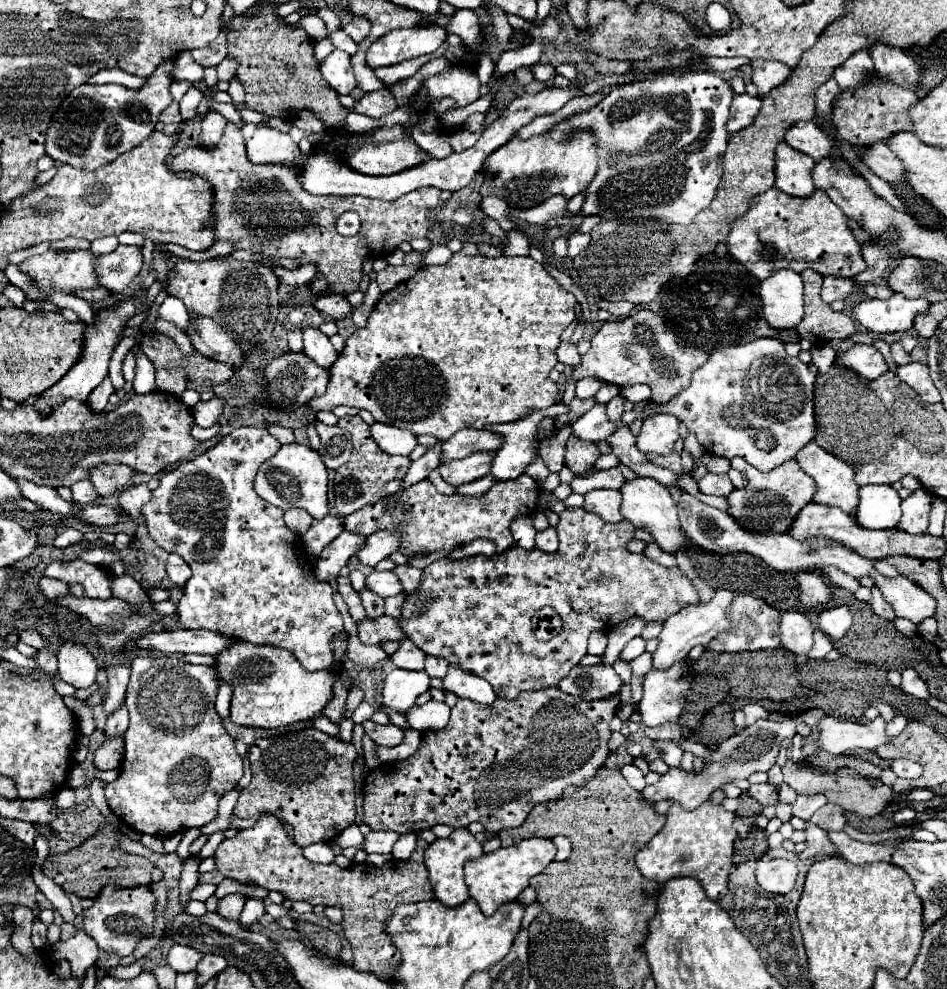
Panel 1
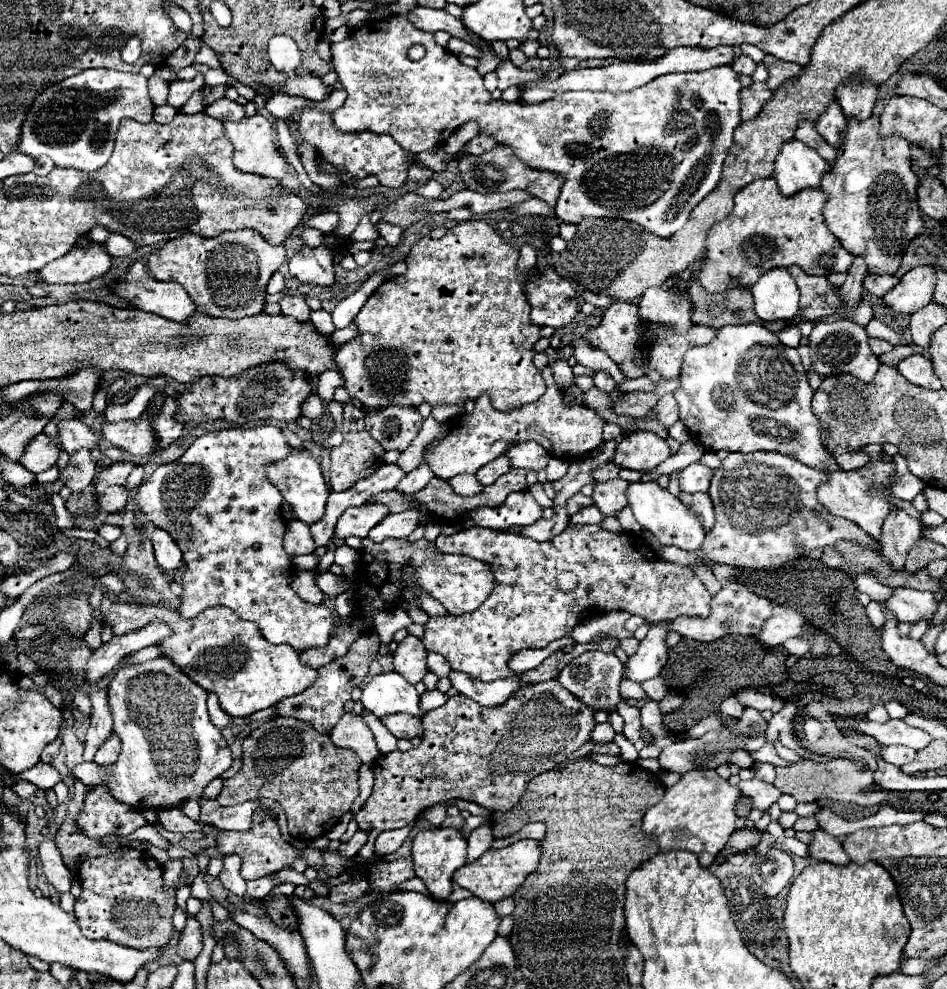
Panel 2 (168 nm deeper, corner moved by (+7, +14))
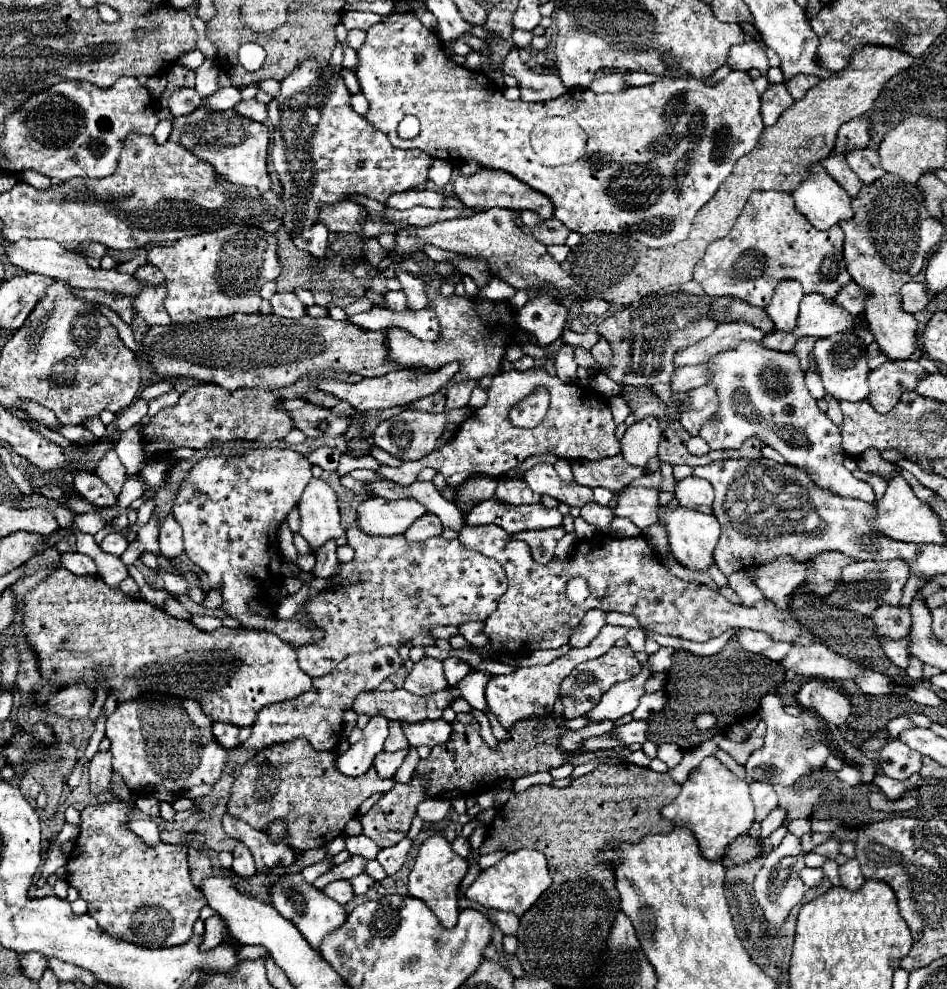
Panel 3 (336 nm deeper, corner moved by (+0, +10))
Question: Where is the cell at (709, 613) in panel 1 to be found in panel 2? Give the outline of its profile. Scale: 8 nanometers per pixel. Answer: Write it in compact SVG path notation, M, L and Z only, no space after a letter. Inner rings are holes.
M660 621L650 625L648 635L640 641L640 647L636 651L636 655L632 655L628 659L624 677L642 683L646 679L652 679L660 673L660 669L666 665L668 661L668 643L666 637L672 631L670 627L672 621Z

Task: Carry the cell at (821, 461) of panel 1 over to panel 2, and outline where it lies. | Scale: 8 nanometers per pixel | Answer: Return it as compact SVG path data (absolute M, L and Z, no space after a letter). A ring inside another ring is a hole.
M868 445L864 447L864 453L870 457L870 461L862 467L862 469L854 469L854 471L838 471L838 473L826 473L828 481L820 483L820 489L816 489L818 501L832 513L844 519L854 521L858 527L862 527L868 535L872 535L874 539L880 537L880 529L882 529L882 521L888 515L888 511L894 507L890 505L886 499L882 497L868 497L866 491L872 483L884 483L890 489L890 477L894 473L894 465L890 461L890 457L884 455L882 445Z

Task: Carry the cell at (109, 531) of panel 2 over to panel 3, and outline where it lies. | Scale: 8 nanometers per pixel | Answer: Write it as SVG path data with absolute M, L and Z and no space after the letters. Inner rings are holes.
M109 533L101 543L99 543L99 549L105 551L105 553L111 553L111 555L123 555L125 549L127 549L127 539L119 533Z

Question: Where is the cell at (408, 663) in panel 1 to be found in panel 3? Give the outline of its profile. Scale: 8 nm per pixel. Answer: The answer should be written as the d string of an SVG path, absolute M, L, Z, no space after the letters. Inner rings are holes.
M425 657L423 661L415 663L413 671L405 679L405 689L415 695L431 695L447 687L449 685L443 677L443 665L433 657Z

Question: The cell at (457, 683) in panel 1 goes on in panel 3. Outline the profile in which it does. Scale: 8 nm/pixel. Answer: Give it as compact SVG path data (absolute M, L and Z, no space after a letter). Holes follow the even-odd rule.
M605 625L601 629L601 633L585 647L585 649L569 649L563 657L555 659L553 663L547 663L547 665L535 665L535 667L523 667L523 669L517 669L513 675L495 675L489 685L487 685L487 691L485 691L485 697L487 697L487 705L491 709L491 713L499 719L499 723L509 731L517 721L523 721L523 719L535 719L535 717L545 717L553 711L553 705L555 701L559 699L561 695L561 681L563 677L567 677L575 665L583 663L583 661L589 661L589 659L597 659L601 657L603 653L607 653L615 641L623 639L625 633L629 629L625 627L611 627L611 625Z

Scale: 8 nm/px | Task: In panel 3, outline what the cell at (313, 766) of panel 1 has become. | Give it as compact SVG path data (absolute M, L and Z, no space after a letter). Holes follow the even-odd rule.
M303 737L263 749L263 751L259 751L259 755L255 759L247 761L241 767L239 775L235 777L231 797L227 803L227 811L235 817L245 819L253 829L259 829L259 831L267 831L267 825L271 825L277 819L287 821L287 845L293 849L307 851L307 849L325 847L327 843L331 843L335 837L339 837L343 833L347 821L351 821L355 817L359 805L367 797L371 797L375 793L387 793L393 789L393 779L379 779L375 767L371 767L361 777L347 777L335 769L333 759L335 759L333 753L329 753L329 751L317 753ZM261 785L263 785L265 793L257 791Z

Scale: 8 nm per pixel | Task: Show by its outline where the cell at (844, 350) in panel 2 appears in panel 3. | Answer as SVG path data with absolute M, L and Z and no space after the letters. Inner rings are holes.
M835 333L825 339L817 339L813 355L817 359L817 365L821 369L821 379L823 387L829 395L833 395L837 401L863 401L869 395L869 385L867 385L867 349L863 341L857 335L849 333Z

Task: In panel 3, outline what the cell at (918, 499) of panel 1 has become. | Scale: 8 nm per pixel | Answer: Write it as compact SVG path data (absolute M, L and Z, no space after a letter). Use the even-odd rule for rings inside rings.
M901 559L895 561L857 561L841 571L841 579L837 589L827 595L825 603L831 607L843 607L845 611L857 611L861 615L871 615L881 605L897 607L903 595L903 587L907 583L909 569Z

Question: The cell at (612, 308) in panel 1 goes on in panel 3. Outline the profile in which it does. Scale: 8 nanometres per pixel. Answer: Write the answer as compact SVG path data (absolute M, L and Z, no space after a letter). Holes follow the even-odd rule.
M589 299L589 301L581 301L581 315L597 315L603 317L609 311L609 303L603 299Z

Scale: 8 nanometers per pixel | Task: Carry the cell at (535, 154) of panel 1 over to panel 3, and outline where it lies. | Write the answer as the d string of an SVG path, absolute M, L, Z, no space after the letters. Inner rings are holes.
M483 169L471 177L459 175L453 183L453 193L457 195L457 199L465 207L479 209L479 211L501 207L501 209L511 209L511 211L535 211L541 219L553 217L553 207L551 207L551 201L547 197L543 197L541 193L535 193L535 189L523 185L523 181L511 177L509 173L495 171L495 169Z

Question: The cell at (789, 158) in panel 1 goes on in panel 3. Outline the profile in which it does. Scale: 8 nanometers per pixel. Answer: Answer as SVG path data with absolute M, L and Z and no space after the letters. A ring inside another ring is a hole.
M819 163L809 169L807 181L797 187L793 199L795 207L821 231L853 217L851 197L837 181L827 177Z

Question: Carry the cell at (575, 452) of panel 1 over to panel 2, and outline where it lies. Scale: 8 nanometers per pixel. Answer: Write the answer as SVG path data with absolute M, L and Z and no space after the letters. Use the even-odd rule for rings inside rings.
M550 365L542 369L542 377L546 381L544 397L540 397L532 405L522 405L512 413L500 413L498 409L494 409L488 395L478 397L474 411L470 415L464 415L464 423L454 425L452 431L446 435L446 439L430 455L430 465L434 475L442 479L450 479L460 473L476 473L482 465L502 455L510 445L528 439L544 445L544 449L550 455L556 455L558 459L566 459L566 461L598 449L604 443L602 425L606 421L586 405L574 405L574 407L564 405L562 403L564 393L556 385Z

